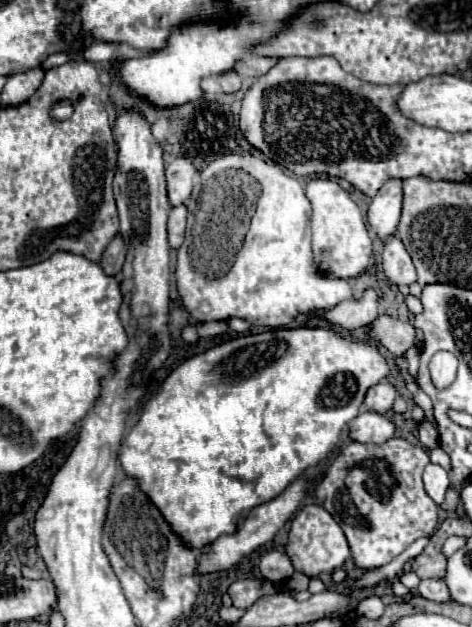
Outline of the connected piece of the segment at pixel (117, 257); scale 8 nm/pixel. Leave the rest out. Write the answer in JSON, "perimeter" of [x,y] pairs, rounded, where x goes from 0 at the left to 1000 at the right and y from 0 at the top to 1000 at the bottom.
{"perimeter":[[[244,376],[235,383],[235,389],[227,392],[218,411],[214,411],[214,427],[227,440],[252,440],[256,437],[256,424],[265,418],[265,389],[256,376]]]}

